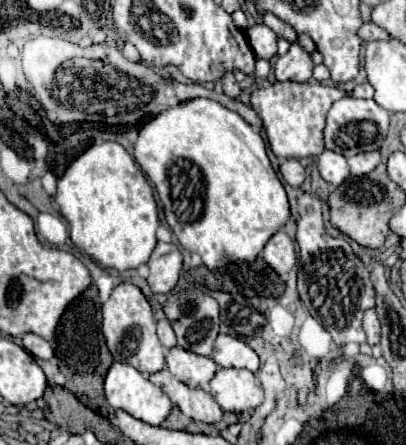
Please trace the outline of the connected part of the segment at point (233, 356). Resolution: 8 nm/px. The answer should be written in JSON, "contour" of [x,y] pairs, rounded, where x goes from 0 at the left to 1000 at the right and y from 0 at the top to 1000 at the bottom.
{"contour":[[[539,753],[520,793],[520,807],[539,825],[579,825],[579,829],[613,829],[633,834],[638,829],[638,802],[633,793],[599,766],[569,757],[569,753]]]}

